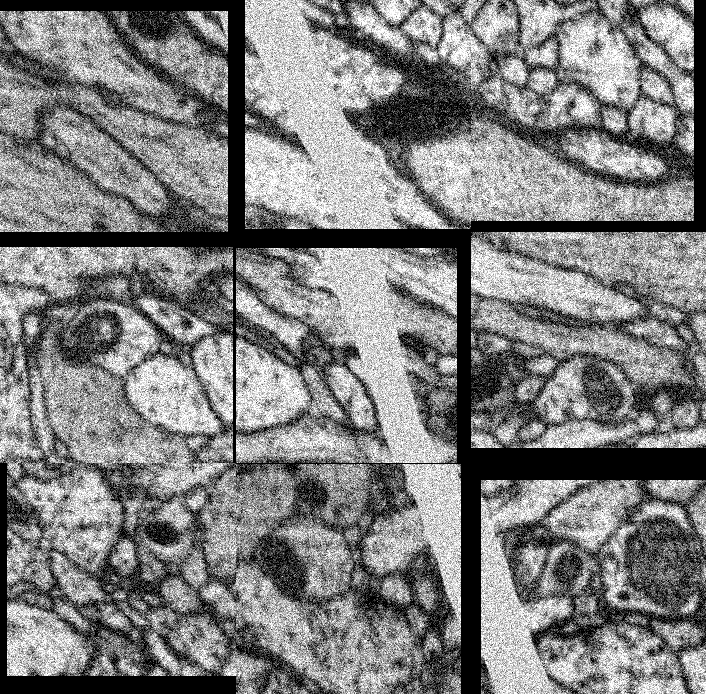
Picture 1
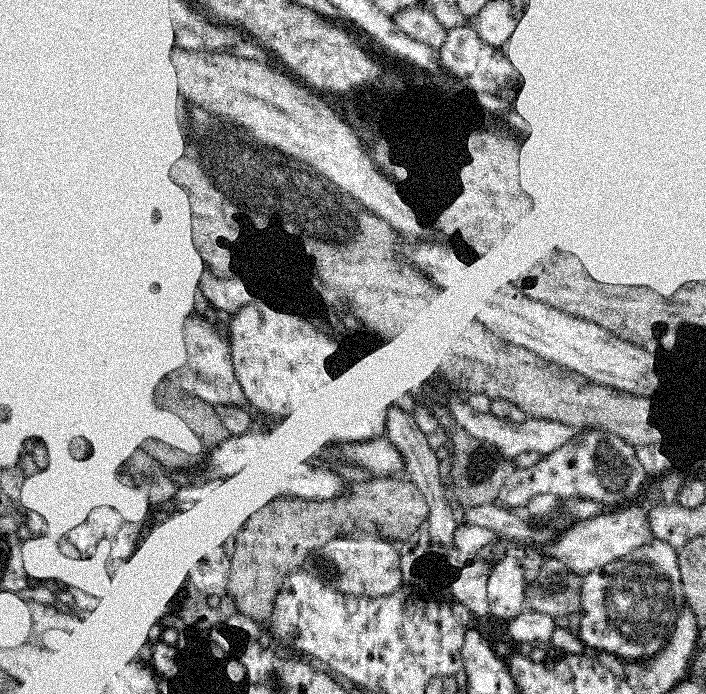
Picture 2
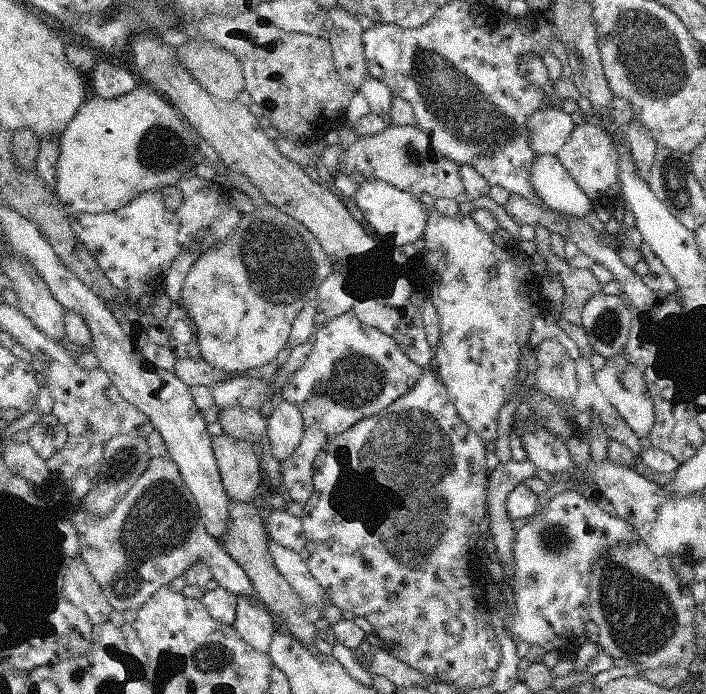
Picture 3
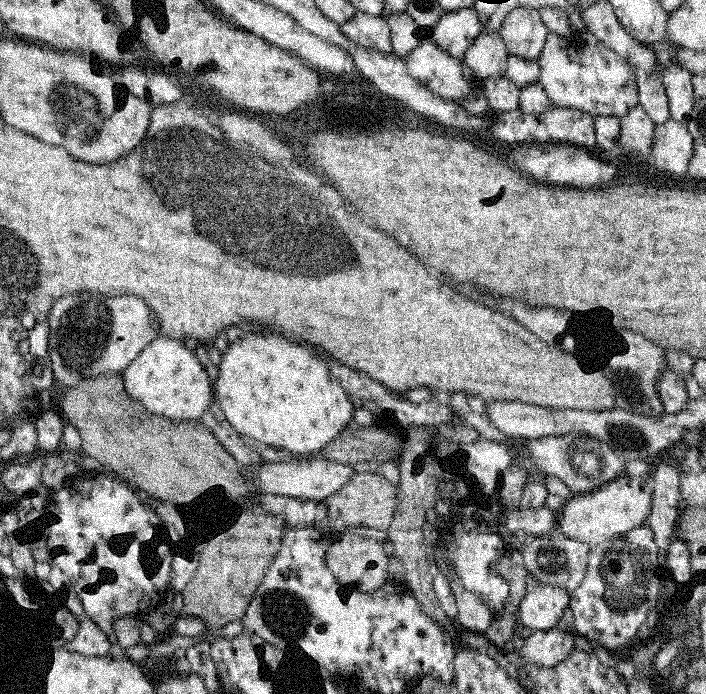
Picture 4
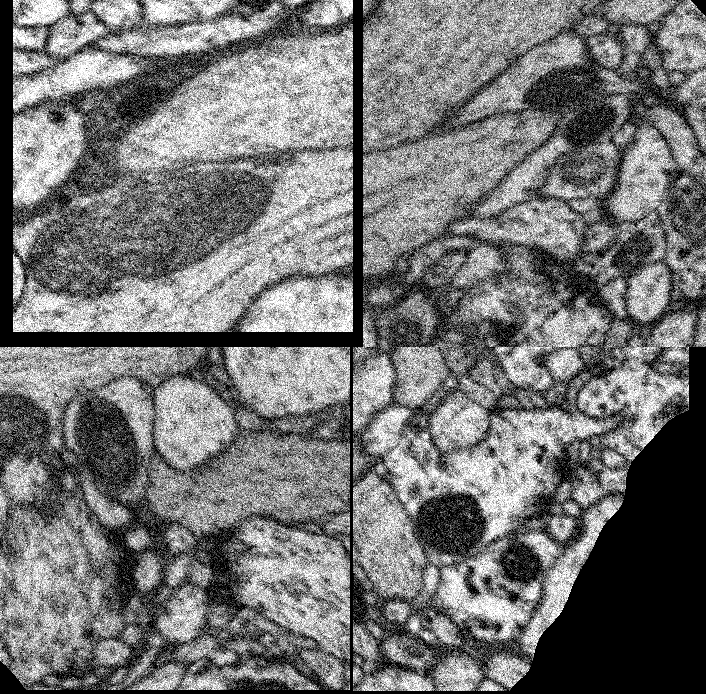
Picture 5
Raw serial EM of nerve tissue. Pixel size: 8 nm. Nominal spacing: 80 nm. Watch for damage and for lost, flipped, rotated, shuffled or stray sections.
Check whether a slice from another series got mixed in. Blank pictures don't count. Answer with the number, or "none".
3

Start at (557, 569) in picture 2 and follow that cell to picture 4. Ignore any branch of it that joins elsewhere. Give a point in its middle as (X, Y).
(555, 560)

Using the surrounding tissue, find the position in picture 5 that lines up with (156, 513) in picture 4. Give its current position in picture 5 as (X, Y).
(298, 532)

